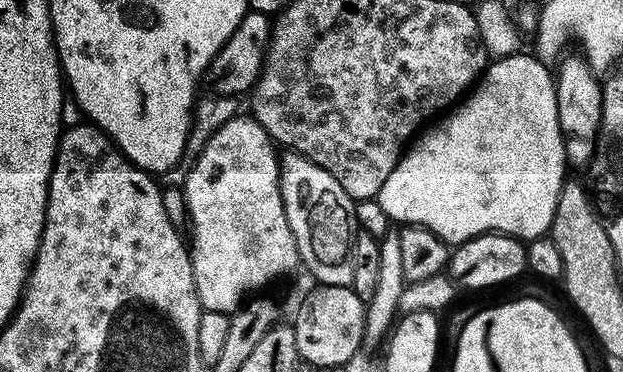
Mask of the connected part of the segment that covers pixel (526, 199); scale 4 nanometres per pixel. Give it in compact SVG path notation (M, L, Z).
M524 52L491 61L473 89L441 119L443 122L413 139L376 199L391 223L423 226L447 244L491 232L529 240L549 231L568 163L558 119L555 75L546 66L543 59L529 58Z

